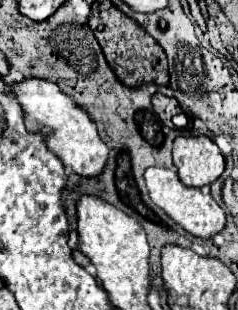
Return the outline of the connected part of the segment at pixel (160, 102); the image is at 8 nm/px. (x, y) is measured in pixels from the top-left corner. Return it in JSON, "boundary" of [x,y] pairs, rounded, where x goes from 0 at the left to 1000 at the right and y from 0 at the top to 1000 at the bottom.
{"boundary":[[[660,297],[660,303],[643,310],[643,361],[668,374],[668,387],[676,387],[685,400],[727,406],[727,400],[718,400],[718,381],[727,381],[735,368],[761,368],[769,355],[761,355],[761,342],[744,335],[735,316],[702,316],[702,310],[685,310],[685,303]]]}

